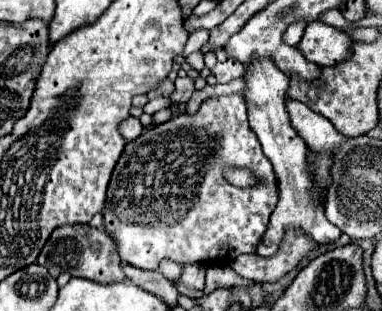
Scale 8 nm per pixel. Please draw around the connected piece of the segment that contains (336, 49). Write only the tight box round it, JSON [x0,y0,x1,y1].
[299,20,355,66]

